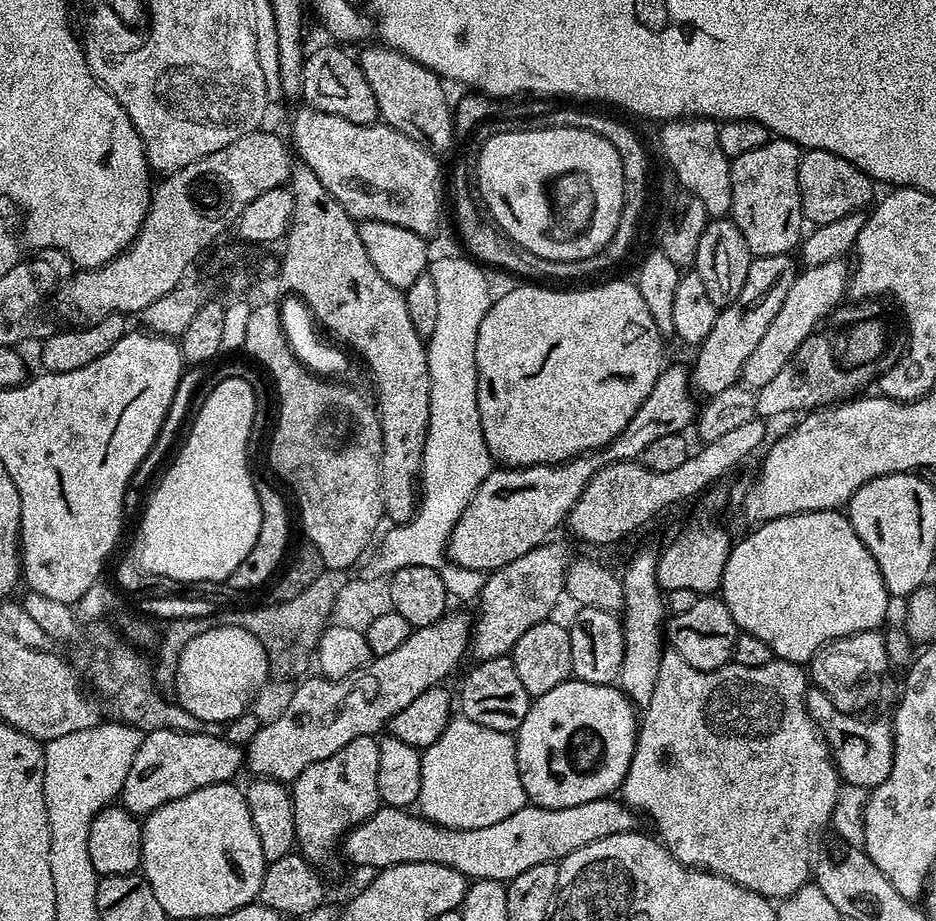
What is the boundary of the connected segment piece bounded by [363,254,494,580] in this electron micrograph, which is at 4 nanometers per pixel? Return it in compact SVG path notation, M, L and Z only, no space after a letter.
M467 255L440 256L431 261L426 275L434 278L434 286L438 293L438 319L434 325L434 334L427 337L428 365L430 366L430 422L426 434L426 446L422 461L422 475L418 481L419 500L415 516L407 524L389 527L384 541L380 544L380 552L372 556L372 561L365 566L363 575L370 580L391 577L392 573L406 566L426 566L437 570L446 564L448 539L470 498L482 486L482 482L492 471L494 461L486 446L486 438L482 434L482 422L478 414L478 374L476 373L476 347L478 346L478 326L482 326L482 318L490 310L494 292L488 289L489 273L477 261Z

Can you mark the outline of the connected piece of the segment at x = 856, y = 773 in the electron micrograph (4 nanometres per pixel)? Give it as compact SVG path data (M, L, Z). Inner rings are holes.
M809 687L806 694L806 710L828 744L828 751L832 753L832 761L836 764L841 781L865 790L877 788L882 782L886 782L886 774L890 774L894 766L891 723L887 719L859 720L858 717L843 712L840 707L837 701L831 700L820 688Z

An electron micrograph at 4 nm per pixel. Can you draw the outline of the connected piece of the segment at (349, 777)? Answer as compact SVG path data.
M362 734L353 740L344 741L338 754L330 754L330 758L322 758L322 762L314 762L314 766L306 766L298 778L291 781L290 791L294 806L294 830L299 855L305 856L317 866L323 866L332 855L337 855L338 845L352 828L356 828L365 820L369 820L382 801L378 794L378 740L375 735Z

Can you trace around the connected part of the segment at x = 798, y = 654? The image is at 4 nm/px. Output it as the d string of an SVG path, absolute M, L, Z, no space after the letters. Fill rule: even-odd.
M843 511L799 512L793 516L780 516L777 520L763 521L759 526L753 528L756 529L749 536L742 537L740 541L737 539L733 543L732 551L729 552L728 561L724 567L719 591L730 614L734 614L734 622L740 632L748 632L754 638L766 642L766 646L770 646L773 657L804 666L811 661L812 655L828 641L837 640L840 636L853 636L855 632L874 632L881 627L880 623L888 616L888 603L890 603L888 587L878 570L878 562L874 562L870 550L866 550L862 538L858 538L854 526Z

